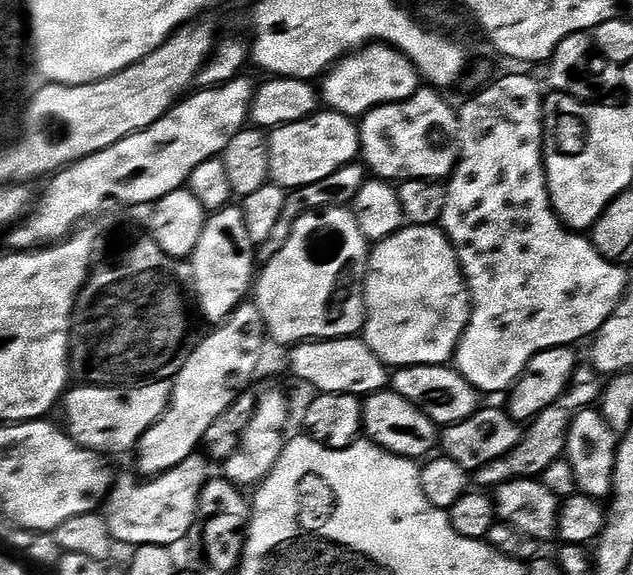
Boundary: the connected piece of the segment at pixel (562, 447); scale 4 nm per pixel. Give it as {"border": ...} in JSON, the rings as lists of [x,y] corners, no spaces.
{"border":[[[589,362],[579,363],[564,394],[560,394],[560,398],[556,398],[556,402],[552,402],[552,406],[548,406],[548,410],[544,410],[529,421],[520,442],[512,450],[508,450],[508,454],[504,454],[504,458],[496,458],[496,462],[492,462],[488,466],[473,469],[473,483],[479,489],[493,490],[504,482],[540,478],[544,474],[544,470],[548,470],[548,466],[552,466],[552,462],[565,457],[569,427],[572,426],[573,419],[581,411],[597,405],[601,401],[603,387],[604,380],[599,376],[598,371]]]}

